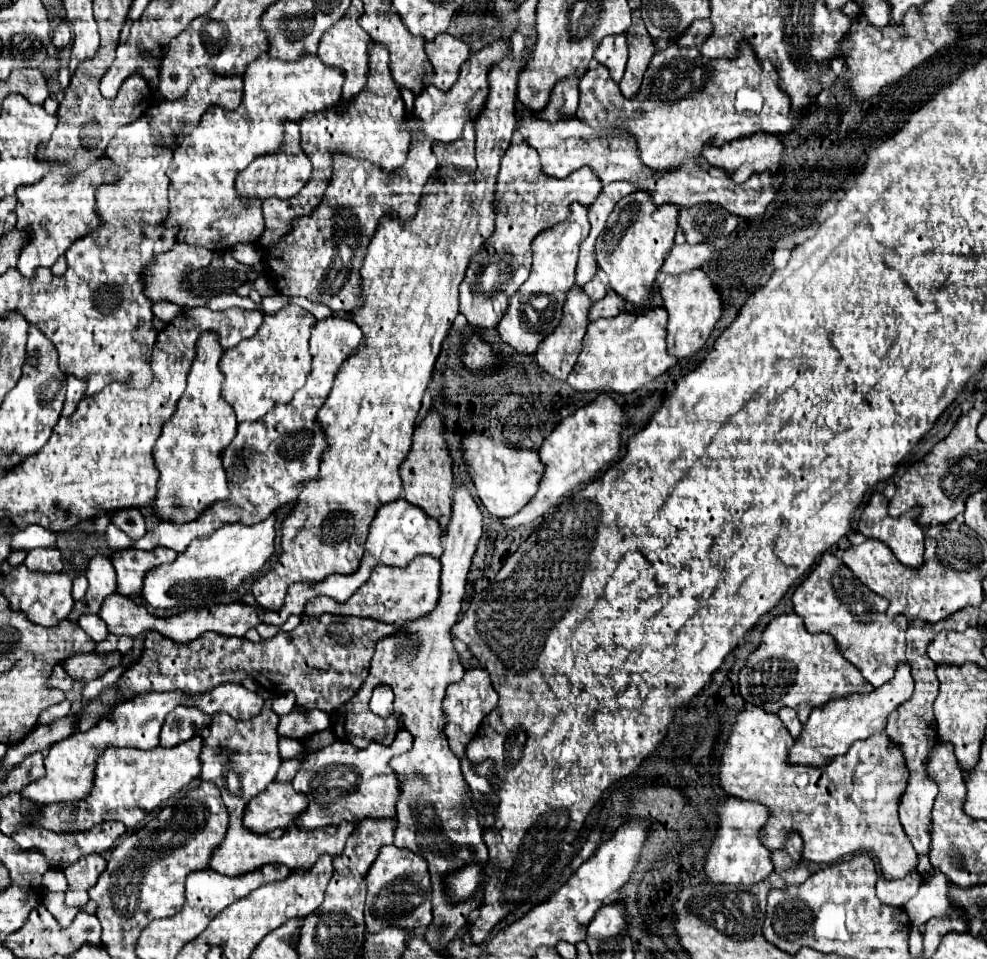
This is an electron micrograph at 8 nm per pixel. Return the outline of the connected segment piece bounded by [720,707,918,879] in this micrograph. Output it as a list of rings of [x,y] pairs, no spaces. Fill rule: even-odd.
[[[748,707],[736,717],[736,725],[732,727],[732,735],[728,745],[722,753],[722,767],[720,767],[720,785],[732,797],[758,801],[770,807],[772,817],[768,819],[762,831],[762,843],[768,847],[780,849],[784,843],[784,833],[796,829],[804,839],[802,857],[814,863],[836,863],[844,855],[854,853],[874,853],[880,861],[882,875],[886,879],[904,879],[918,865],[918,853],[914,851],[900,819],[898,819],[898,805],[904,785],[908,783],[908,769],[904,763],[902,749],[890,741],[886,731],[872,735],[870,739],[856,741],[846,755],[834,757],[824,767],[802,767],[788,761],[788,751],[796,743],[788,729],[782,725],[778,715],[766,713],[760,707]],[[886,759],[892,759],[896,765],[888,765]]]

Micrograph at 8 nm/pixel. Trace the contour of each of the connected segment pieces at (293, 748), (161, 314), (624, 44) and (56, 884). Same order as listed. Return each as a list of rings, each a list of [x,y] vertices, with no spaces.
[[[280,739],[280,757],[282,759],[292,759],[298,757],[304,751],[300,739]]]
[[[158,301],[158,303],[154,303],[152,311],[166,325],[174,319],[174,315],[178,315],[178,311],[182,311],[182,307],[178,307],[176,303],[170,303],[170,301]]]
[[[608,35],[594,51],[594,59],[600,61],[610,69],[612,79],[618,83],[624,75],[626,61],[628,61],[628,41],[626,35]]]
[[[50,869],[42,879],[42,887],[44,887],[44,891],[66,891],[68,883],[66,883],[66,877],[62,871]]]

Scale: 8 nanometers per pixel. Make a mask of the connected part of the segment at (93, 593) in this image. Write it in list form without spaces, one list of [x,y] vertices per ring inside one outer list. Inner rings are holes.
[[[102,553],[94,555],[90,559],[88,571],[86,571],[86,579],[90,583],[88,591],[86,591],[86,597],[82,601],[78,601],[76,607],[74,607],[74,613],[68,615],[68,619],[72,619],[72,621],[76,621],[78,615],[82,615],[82,613],[98,613],[98,607],[102,605],[106,595],[116,591],[114,565]]]

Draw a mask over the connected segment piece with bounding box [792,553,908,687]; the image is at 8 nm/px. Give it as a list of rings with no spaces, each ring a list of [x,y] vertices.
[[[824,553],[816,569],[794,591],[792,603],[794,613],[804,619],[810,633],[824,631],[834,635],[846,659],[854,663],[874,687],[880,687],[894,677],[894,667],[904,659],[904,631],[908,621],[904,615],[888,617],[884,601],[878,601],[874,595],[876,593],[862,585],[840,559]]]

